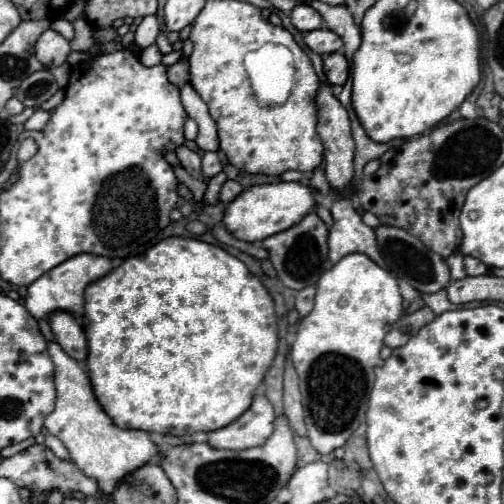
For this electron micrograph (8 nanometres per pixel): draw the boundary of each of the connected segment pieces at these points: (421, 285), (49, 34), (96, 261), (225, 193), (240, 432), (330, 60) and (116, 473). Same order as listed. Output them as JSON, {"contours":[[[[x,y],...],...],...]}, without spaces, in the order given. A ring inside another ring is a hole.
{"contours":[[[[378,225],[374,231],[376,231],[376,241],[378,241],[380,255],[386,263],[386,267],[396,277],[406,279],[420,293],[436,293],[436,291],[446,287],[446,283],[450,281],[450,271],[448,271],[446,261],[440,255],[428,251],[420,239],[416,239],[408,231],[392,227],[392,225]]],[[[52,29],[44,31],[44,35],[40,35],[40,39],[36,41],[36,59],[44,65],[44,69],[62,65],[70,51],[70,43]]],[[[88,253],[74,255],[74,257],[70,257],[68,261],[60,263],[58,267],[46,271],[40,279],[36,279],[36,281],[28,287],[26,309],[28,309],[36,319],[48,319],[54,311],[68,311],[68,313],[80,317],[80,315],[84,313],[84,289],[86,289],[86,285],[90,285],[92,281],[104,277],[110,269],[112,269],[112,265],[110,265],[110,259],[108,259],[108,257],[88,255]]],[[[226,181],[222,185],[222,191],[220,191],[220,201],[222,203],[230,203],[240,193],[242,193],[242,185],[238,181]]],[[[256,395],[250,409],[234,423],[208,433],[208,445],[224,449],[250,449],[264,445],[274,431],[274,407],[264,395]]],[[[332,53],[324,57],[324,71],[330,85],[344,85],[348,79],[348,61],[342,53]]],[[[48,343],[48,351],[50,351],[50,357],[56,367],[54,381],[56,381],[58,397],[56,397],[56,407],[46,417],[44,427],[68,447],[76,467],[86,477],[96,479],[100,495],[104,499],[108,499],[118,489],[118,483],[128,473],[134,473],[142,465],[150,463],[156,455],[160,455],[160,447],[150,439],[150,435],[146,431],[120,429],[104,413],[102,405],[98,403],[98,399],[92,391],[88,371],[82,363],[74,361],[70,355],[66,355],[58,343]]]]}

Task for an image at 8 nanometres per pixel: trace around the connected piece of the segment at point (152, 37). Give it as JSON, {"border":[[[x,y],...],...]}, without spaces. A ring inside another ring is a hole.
{"border":[[[148,15],[142,19],[142,23],[136,27],[136,33],[134,33],[134,45],[138,49],[146,49],[150,47],[154,41],[156,41],[156,35],[160,31],[160,25],[158,25],[158,19],[154,15]]]}

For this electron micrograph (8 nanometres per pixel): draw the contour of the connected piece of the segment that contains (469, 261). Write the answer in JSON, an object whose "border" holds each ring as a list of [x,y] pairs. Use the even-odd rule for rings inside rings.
{"border":[[[464,257],[464,269],[468,275],[486,275],[488,267],[476,257]]]}

